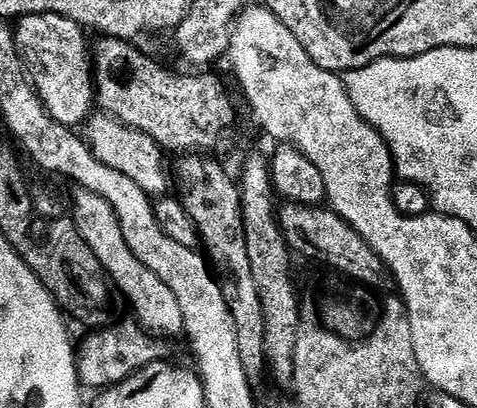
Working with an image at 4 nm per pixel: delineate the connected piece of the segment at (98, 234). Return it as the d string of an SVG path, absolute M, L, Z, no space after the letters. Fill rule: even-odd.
M82 188L75 190L75 214L73 221L75 226L81 232L85 244L93 248L93 256L101 260L103 271L106 272L108 279L113 283L114 289L119 290L127 297L127 302L131 305L134 321L138 322L148 334L152 336L168 336L167 334L184 333L183 317L181 316L181 307L177 304L177 296L173 296L161 280L157 280L157 275L149 272L137 256L125 242L125 232L121 232L121 224L117 220L117 212L97 192L89 192Z

